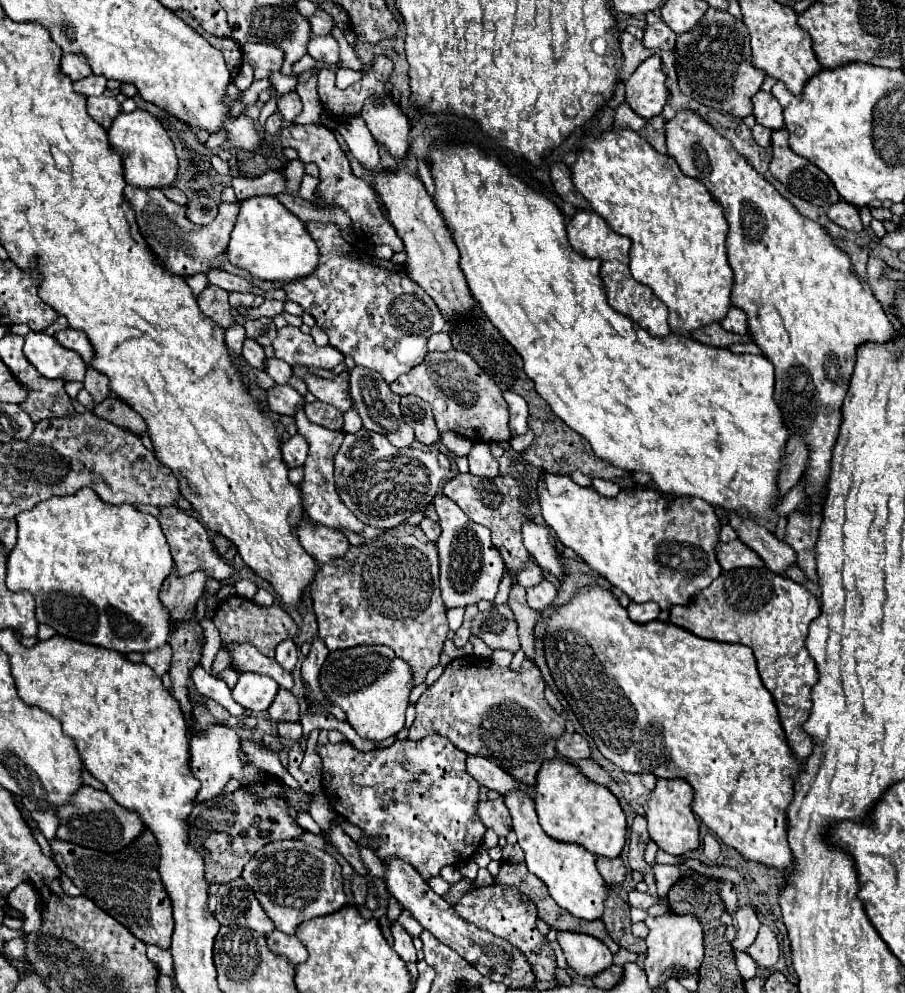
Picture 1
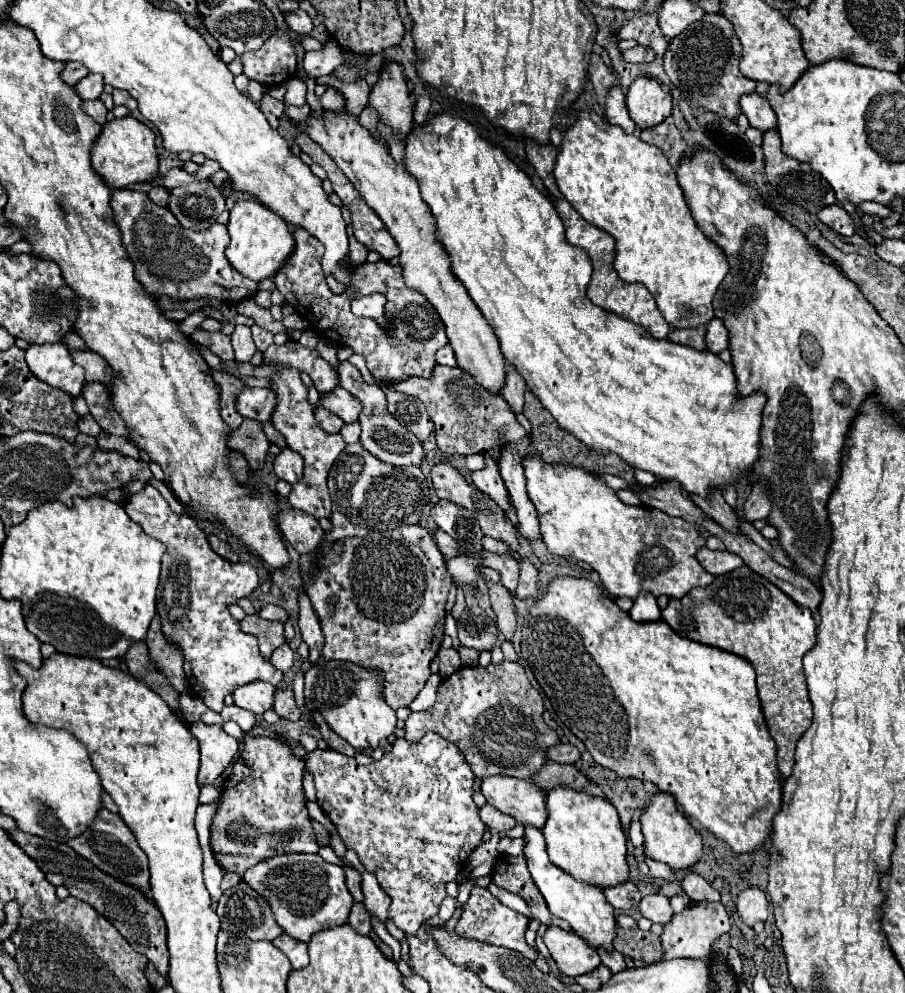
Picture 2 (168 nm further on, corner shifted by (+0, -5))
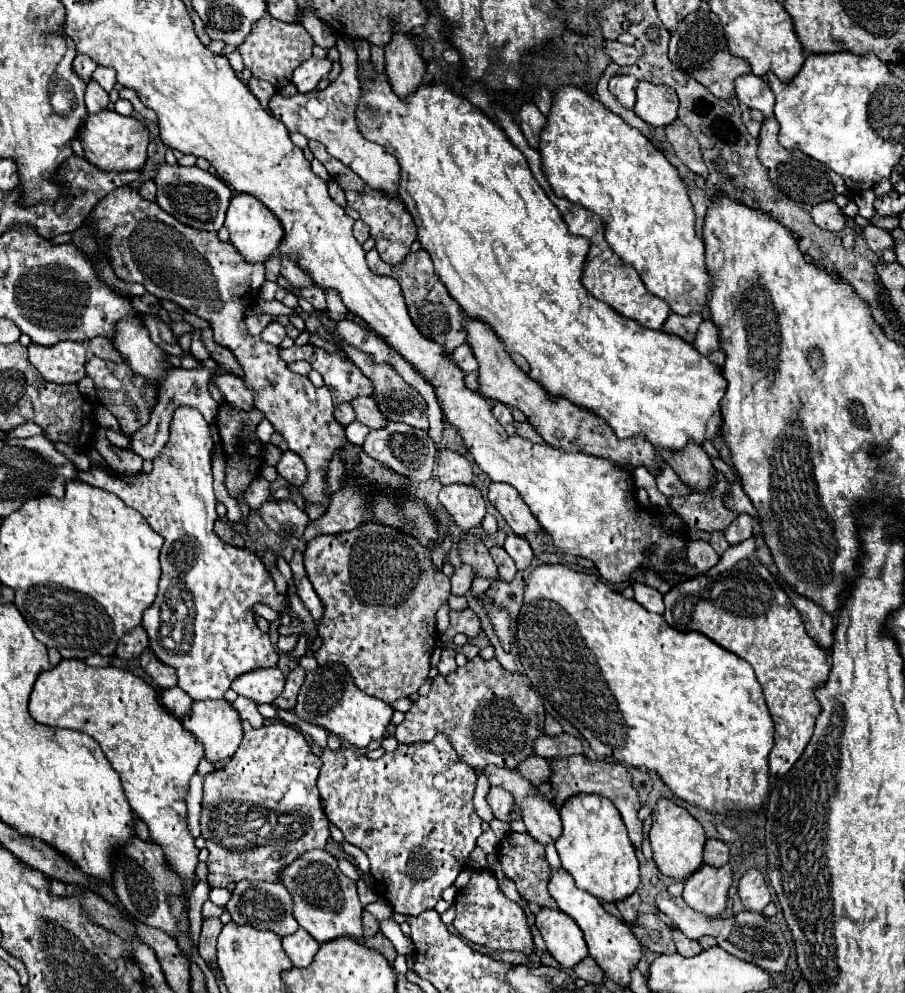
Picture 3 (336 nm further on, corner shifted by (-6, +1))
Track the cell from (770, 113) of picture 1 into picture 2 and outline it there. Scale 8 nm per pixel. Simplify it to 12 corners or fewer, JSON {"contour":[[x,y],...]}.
{"contour":[[756,92],[740,98],[740,110],[752,128],[776,128],[776,114]]}

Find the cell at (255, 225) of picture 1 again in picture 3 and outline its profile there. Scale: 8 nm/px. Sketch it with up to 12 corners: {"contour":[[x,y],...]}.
{"contour":[[250,194],[232,196],[224,226],[250,264],[282,242],[282,224]]}

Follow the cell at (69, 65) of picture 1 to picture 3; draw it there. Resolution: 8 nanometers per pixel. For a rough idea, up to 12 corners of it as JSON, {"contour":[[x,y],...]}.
{"contour":[[78,54],[74,58],[74,72],[84,80],[92,80],[96,70],[94,60]]}

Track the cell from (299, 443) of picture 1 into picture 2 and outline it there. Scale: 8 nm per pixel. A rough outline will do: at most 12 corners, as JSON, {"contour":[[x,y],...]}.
{"contour":[[284,448],[274,460],[276,476],[288,484],[302,478],[300,454]]}

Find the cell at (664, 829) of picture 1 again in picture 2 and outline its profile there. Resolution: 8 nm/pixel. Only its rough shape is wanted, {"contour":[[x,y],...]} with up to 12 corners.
{"contour":[[670,794],[640,816],[644,854],[672,870],[702,856],[702,838]]}

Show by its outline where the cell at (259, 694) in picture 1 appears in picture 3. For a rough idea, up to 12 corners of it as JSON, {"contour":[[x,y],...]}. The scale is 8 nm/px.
{"contour":[[280,668],[238,676],[232,690],[256,704],[272,704],[284,688]]}

